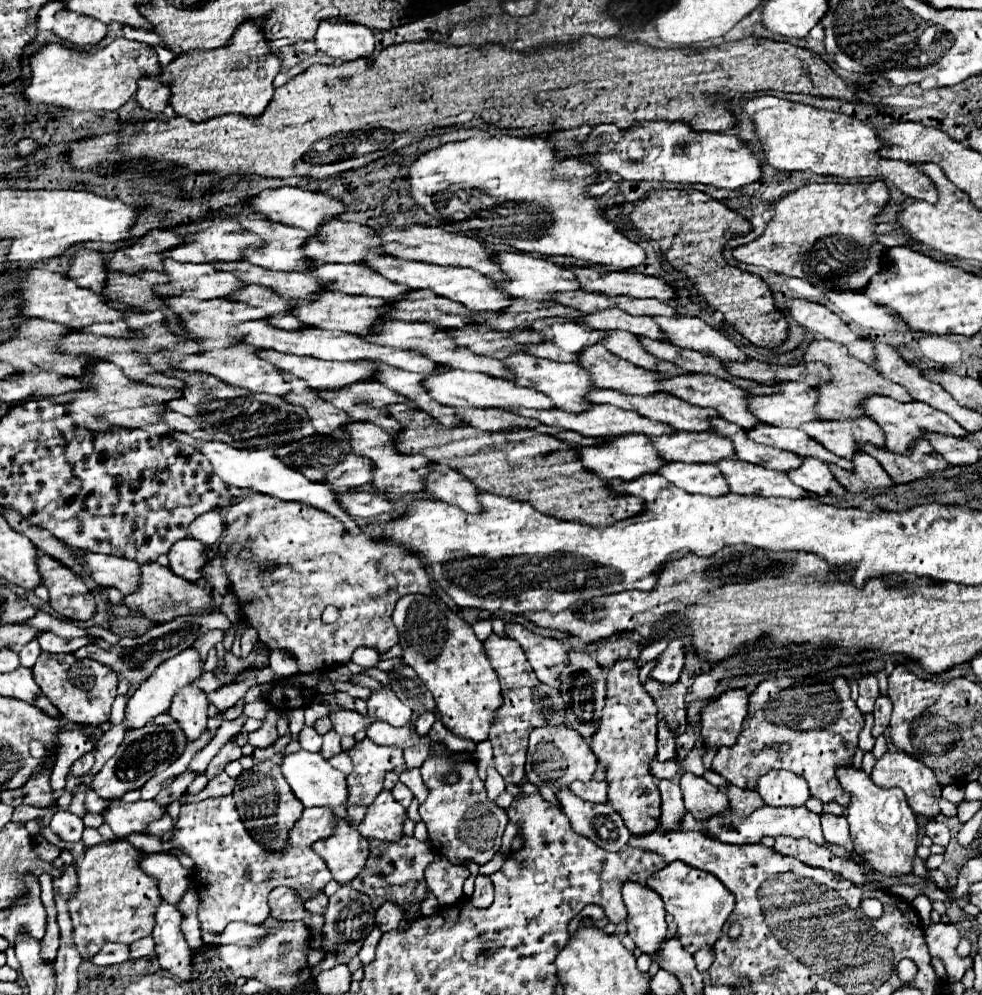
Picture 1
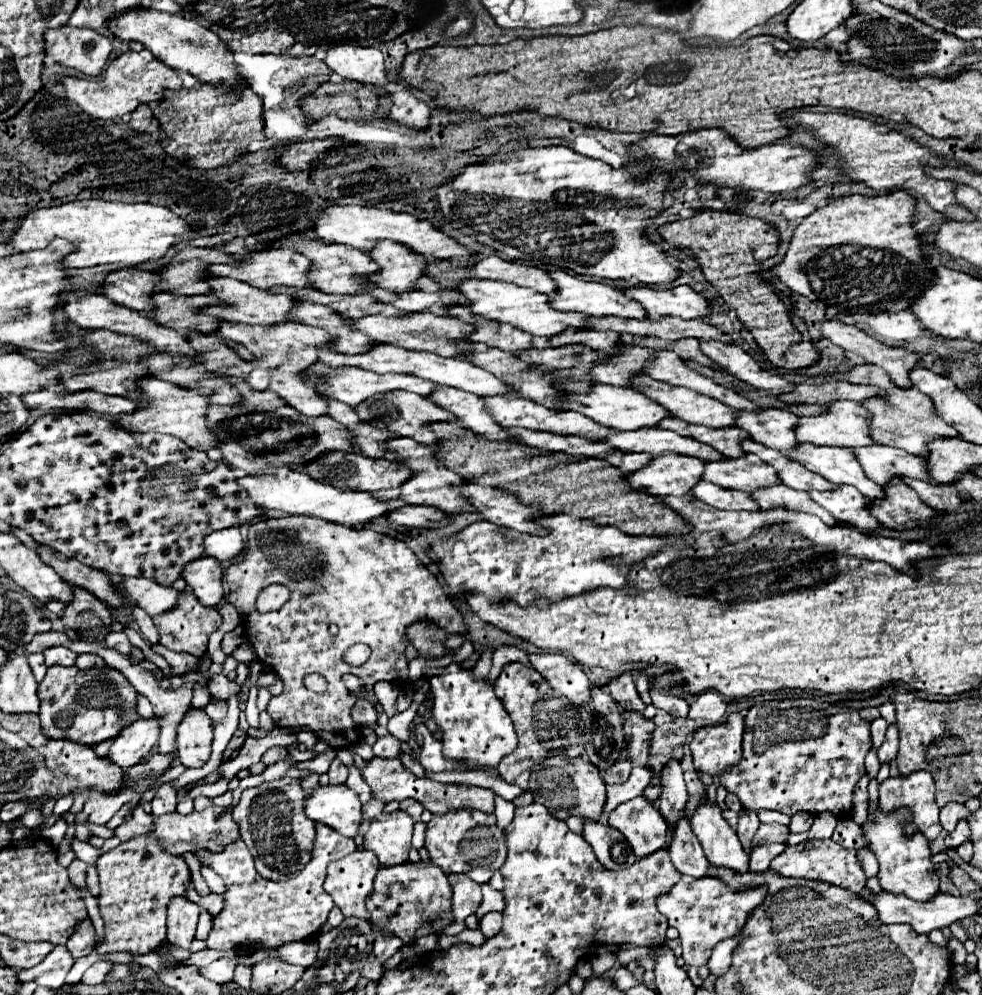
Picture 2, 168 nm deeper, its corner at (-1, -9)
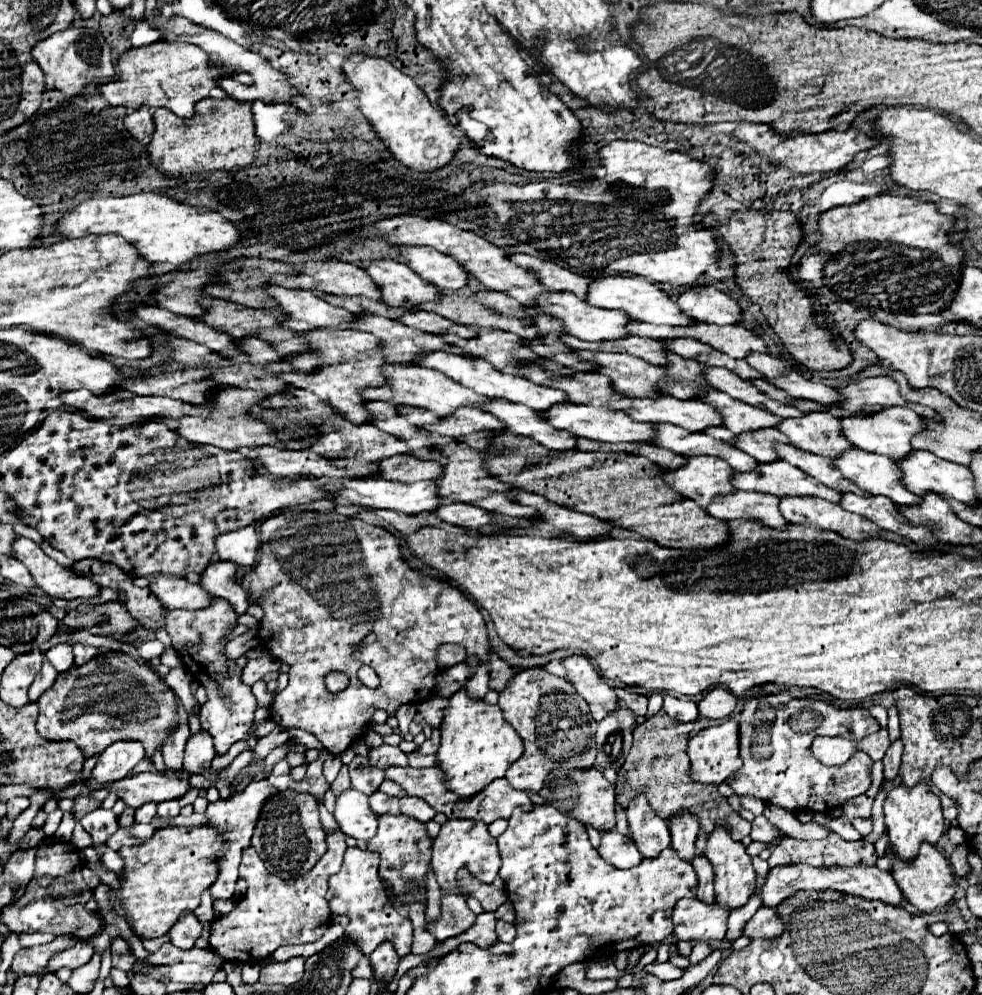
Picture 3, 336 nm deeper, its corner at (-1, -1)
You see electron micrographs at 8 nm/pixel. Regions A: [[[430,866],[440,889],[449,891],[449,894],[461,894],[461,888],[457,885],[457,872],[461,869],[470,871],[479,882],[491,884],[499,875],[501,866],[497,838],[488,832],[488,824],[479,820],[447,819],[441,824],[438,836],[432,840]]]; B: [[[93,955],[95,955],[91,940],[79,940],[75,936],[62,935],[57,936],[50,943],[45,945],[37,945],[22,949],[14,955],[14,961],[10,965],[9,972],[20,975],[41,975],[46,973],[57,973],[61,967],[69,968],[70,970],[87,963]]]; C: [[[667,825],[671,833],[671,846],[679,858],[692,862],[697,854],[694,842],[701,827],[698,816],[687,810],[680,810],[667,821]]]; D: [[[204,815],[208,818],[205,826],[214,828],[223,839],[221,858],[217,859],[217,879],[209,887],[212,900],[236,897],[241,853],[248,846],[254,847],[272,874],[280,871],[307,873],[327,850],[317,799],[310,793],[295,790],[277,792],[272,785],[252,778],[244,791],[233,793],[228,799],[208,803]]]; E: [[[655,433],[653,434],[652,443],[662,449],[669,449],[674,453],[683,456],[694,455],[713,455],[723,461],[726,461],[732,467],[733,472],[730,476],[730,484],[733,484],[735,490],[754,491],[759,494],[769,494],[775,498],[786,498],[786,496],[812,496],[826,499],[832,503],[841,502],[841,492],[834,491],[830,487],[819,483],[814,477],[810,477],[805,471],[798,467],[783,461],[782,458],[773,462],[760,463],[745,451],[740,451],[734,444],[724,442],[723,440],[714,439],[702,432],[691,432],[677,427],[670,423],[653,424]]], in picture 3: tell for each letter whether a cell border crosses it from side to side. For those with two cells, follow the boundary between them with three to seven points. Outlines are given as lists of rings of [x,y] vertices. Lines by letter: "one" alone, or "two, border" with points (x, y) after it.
A: one
B: two, border (78, 939), (74, 946), (62, 951), (59, 950), (46, 963), (42, 970), (43, 973)
C: one
D: two, border (277, 792), (261, 806), (260, 814), (251, 834), (251, 845)
E: two, border (758, 462), (751, 470), (733, 470)

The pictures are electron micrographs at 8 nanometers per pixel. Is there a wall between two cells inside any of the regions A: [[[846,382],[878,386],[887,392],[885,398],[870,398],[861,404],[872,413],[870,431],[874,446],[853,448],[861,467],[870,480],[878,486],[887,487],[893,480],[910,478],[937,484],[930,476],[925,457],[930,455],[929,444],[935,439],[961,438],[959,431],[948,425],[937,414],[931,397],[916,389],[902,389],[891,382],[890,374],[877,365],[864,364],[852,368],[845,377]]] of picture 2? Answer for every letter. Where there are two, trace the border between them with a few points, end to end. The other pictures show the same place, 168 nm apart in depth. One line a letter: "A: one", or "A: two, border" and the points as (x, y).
A: two, border (875, 444), (880, 443), (897, 447), (924, 458)

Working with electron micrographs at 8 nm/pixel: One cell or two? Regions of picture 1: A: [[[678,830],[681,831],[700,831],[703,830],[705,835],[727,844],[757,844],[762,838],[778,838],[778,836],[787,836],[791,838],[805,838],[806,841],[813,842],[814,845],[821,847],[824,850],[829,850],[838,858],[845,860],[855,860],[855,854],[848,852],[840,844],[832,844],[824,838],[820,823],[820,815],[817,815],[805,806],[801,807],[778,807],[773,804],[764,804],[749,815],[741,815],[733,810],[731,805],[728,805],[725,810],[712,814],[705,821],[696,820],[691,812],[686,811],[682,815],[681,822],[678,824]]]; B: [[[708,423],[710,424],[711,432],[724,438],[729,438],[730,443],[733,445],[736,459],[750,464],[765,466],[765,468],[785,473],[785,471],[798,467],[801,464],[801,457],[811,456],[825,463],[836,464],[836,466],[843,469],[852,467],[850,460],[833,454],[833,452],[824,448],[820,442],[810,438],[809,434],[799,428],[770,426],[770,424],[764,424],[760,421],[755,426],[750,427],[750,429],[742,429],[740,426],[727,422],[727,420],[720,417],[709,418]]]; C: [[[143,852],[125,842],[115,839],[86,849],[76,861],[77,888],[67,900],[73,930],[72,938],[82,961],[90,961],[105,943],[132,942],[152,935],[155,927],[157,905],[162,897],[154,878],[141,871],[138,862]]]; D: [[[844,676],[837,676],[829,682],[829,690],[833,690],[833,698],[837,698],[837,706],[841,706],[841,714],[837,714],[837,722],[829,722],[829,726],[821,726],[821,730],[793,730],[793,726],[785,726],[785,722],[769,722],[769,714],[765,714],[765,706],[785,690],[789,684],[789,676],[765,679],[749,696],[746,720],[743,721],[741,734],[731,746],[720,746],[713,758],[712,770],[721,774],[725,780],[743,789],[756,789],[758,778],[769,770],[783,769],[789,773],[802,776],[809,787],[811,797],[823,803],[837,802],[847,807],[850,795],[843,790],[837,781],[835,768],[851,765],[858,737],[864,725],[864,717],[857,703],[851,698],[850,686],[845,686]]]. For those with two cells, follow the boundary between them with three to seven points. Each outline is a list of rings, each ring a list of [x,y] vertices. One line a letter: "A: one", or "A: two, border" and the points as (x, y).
A: one
B: two, border (744, 429), (744, 433), (749, 438), (761, 444), (787, 449), (800, 457)
C: one
D: one

